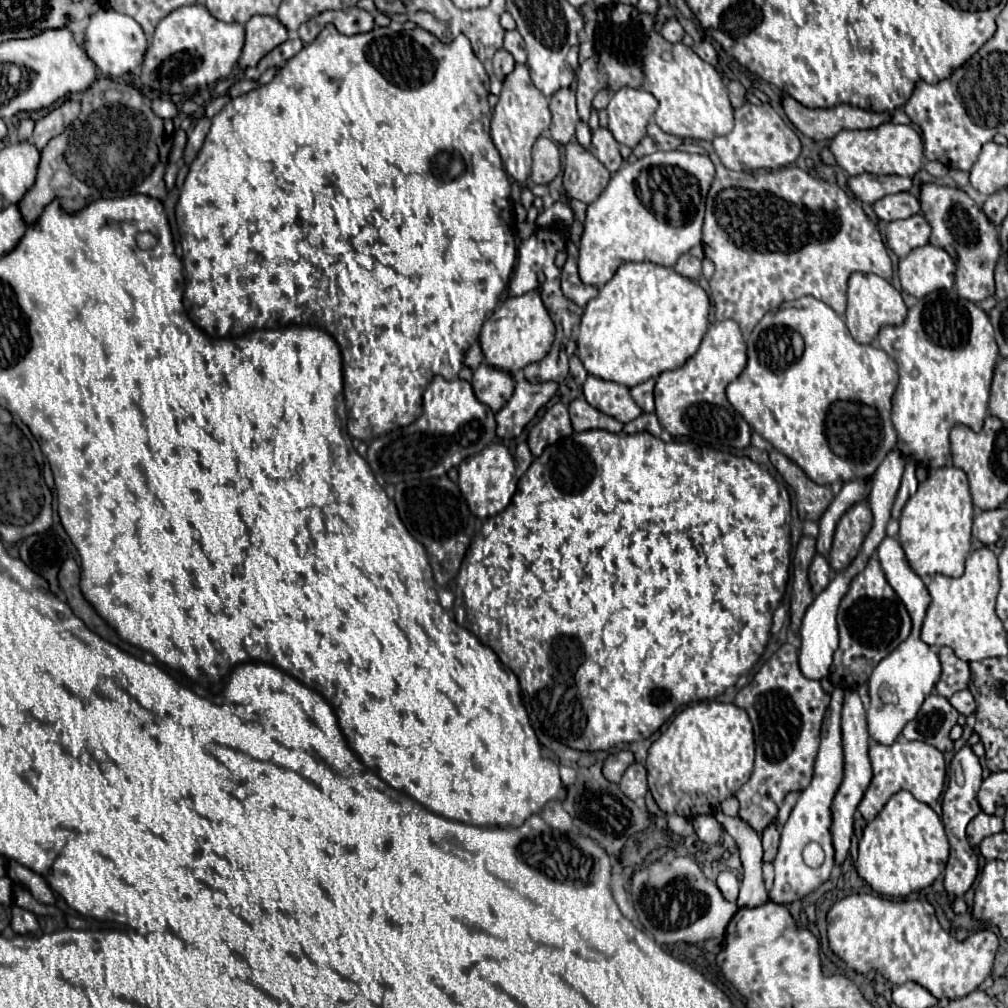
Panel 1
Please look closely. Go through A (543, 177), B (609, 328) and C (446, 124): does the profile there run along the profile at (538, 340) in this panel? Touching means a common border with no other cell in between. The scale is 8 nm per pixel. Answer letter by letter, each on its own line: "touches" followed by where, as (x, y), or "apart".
A: apart
B: apart
C: touches (486, 318)

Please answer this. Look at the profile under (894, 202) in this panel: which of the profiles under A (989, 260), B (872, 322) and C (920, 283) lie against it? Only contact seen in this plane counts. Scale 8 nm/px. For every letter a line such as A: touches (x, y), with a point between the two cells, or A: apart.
A: touches (919, 205)
B: apart
C: apart

